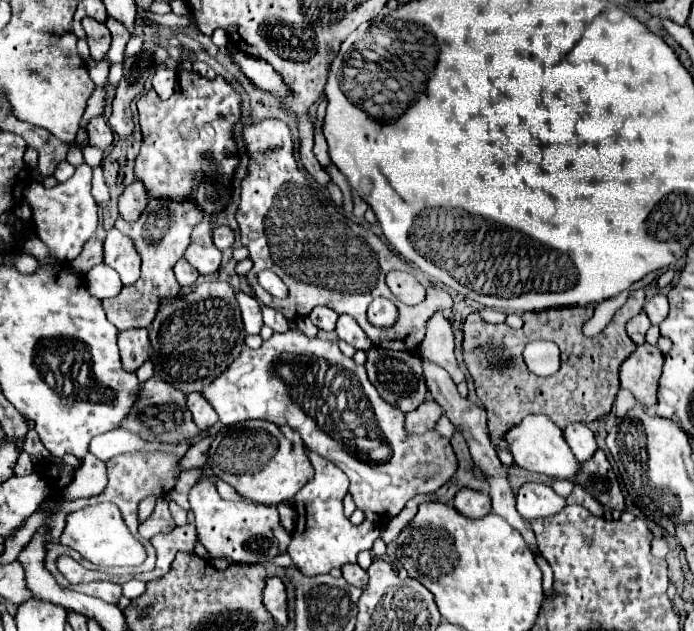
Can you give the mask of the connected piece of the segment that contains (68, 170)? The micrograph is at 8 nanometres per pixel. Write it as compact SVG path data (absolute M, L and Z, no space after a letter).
M62 161L62 163L56 167L56 171L54 171L54 179L56 179L58 183L64 183L66 179L72 177L72 173L74 173L72 165L70 165L68 161Z

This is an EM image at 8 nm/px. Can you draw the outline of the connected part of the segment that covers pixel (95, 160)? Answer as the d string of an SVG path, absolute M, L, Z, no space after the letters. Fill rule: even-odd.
M84 145L82 155L84 155L86 163L90 163L90 165L94 165L94 167L100 165L100 161L102 161L102 149L98 149L98 147L94 147L94 145Z

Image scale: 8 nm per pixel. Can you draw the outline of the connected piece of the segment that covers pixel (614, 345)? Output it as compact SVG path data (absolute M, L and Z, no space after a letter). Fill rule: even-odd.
M636 289L626 299L626 303L616 311L608 327L596 337L586 337L582 333L582 325L592 317L596 303L546 309L538 313L526 311L522 329L512 329L506 323L490 325L482 321L478 313L470 313L462 325L462 333L464 333L462 355L474 379L476 395L488 413L490 441L506 449L500 435L504 435L504 431L508 431L510 425L520 423L530 413L542 413L548 415L552 421L560 421L558 423L560 429L566 427L566 421L590 423L608 415L614 397L620 389L620 381L618 381L620 363L636 349L632 339L626 335L624 325L630 317L642 311L644 301L646 301L644 289ZM532 339L548 339L560 347L562 365L554 375L538 377L528 371L522 359L522 351L526 343Z

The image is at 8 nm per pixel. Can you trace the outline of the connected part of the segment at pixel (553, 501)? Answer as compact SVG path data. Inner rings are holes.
M542 483L522 485L516 497L516 509L526 521L550 517L558 513L560 509L564 509L564 505L566 505L564 497L556 495L552 487L542 485Z

